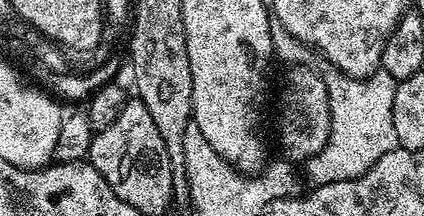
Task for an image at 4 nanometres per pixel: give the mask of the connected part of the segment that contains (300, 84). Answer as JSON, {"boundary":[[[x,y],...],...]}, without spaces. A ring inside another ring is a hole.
{"boundary":[[[293,67],[285,75],[277,135],[285,154],[282,156],[297,165],[315,157],[329,140],[329,83],[321,80],[309,67]]]}

